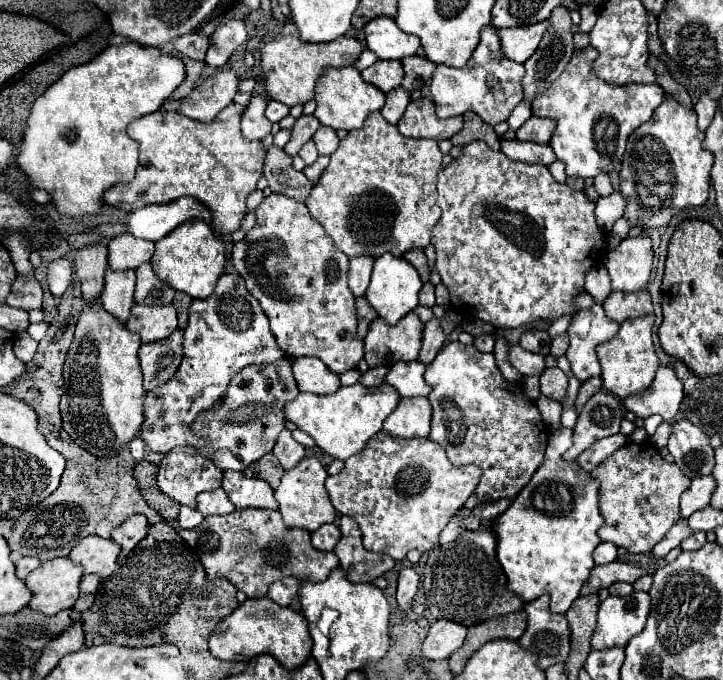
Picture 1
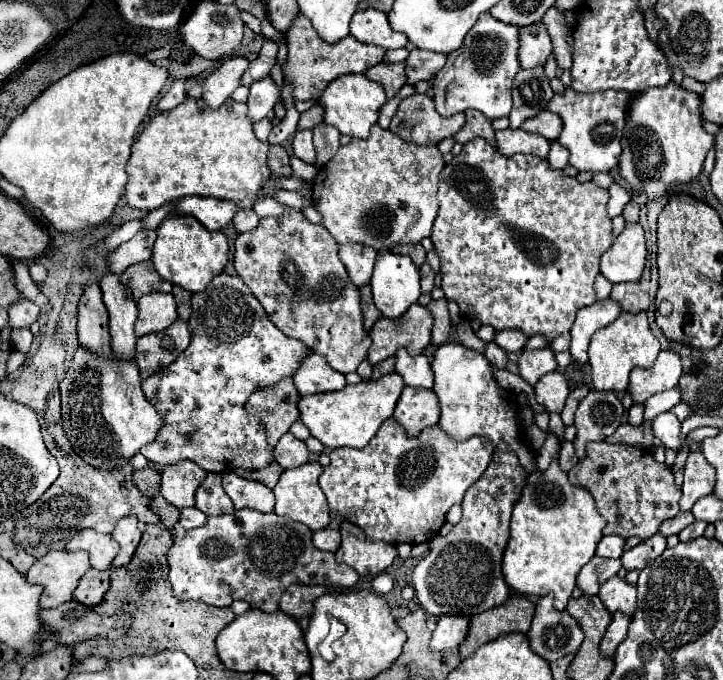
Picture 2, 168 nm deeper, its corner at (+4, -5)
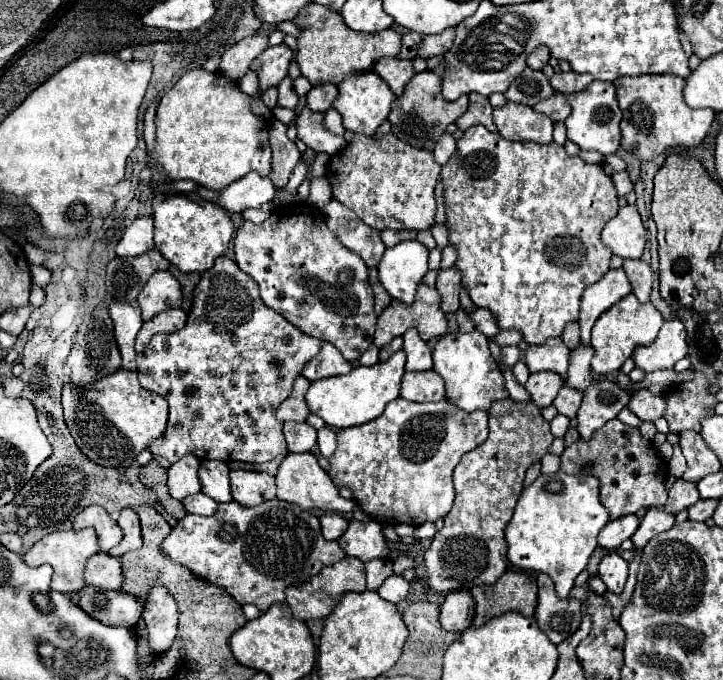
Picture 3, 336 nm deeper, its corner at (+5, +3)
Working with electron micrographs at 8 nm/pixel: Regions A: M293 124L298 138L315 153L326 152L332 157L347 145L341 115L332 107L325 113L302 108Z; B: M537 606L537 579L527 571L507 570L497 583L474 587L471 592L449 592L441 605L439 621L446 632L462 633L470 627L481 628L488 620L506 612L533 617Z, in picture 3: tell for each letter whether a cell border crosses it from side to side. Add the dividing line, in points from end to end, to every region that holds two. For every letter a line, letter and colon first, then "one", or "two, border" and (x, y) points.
A: two, border (324, 113), (322, 125), (328, 131), (342, 135)
B: two, border (471, 592), (470, 595), (474, 603), (474, 615), (471, 626)

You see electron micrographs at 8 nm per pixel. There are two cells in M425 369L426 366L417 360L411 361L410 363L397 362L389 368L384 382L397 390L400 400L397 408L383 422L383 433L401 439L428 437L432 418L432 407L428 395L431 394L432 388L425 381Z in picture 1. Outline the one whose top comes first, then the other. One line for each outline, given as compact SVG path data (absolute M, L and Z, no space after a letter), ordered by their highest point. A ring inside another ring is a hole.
M417 360L397 362L389 368L384 382L397 390L400 399L428 397L432 388L425 381L425 369L426 366Z
M428 397L400 399L397 408L383 422L382 432L401 439L428 437L431 418L432 407Z

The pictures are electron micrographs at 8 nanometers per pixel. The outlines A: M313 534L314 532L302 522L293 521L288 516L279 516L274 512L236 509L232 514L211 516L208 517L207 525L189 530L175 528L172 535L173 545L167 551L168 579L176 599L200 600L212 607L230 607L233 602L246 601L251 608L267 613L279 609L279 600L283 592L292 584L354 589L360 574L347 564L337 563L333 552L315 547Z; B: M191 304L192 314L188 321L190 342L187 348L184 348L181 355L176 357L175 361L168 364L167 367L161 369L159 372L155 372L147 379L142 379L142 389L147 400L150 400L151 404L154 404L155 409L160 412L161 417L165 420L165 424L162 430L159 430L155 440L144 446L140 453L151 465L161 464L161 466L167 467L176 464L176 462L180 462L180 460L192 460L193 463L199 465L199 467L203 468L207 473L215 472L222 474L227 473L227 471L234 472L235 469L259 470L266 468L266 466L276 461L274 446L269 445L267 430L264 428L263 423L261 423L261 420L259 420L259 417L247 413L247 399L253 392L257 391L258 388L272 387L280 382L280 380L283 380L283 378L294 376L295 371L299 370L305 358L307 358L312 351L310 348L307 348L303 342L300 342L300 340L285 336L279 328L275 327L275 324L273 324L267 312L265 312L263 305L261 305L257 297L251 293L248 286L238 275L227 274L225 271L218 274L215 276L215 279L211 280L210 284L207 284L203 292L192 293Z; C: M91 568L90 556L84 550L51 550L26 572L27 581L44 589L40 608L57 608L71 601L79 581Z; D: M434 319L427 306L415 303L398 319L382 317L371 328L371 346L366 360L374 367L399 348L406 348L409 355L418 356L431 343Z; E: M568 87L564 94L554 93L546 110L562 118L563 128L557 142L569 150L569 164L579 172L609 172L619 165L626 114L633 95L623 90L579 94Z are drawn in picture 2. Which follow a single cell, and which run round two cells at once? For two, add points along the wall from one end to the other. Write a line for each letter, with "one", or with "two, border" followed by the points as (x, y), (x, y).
A: one
B: one
C: one
D: one
E: one

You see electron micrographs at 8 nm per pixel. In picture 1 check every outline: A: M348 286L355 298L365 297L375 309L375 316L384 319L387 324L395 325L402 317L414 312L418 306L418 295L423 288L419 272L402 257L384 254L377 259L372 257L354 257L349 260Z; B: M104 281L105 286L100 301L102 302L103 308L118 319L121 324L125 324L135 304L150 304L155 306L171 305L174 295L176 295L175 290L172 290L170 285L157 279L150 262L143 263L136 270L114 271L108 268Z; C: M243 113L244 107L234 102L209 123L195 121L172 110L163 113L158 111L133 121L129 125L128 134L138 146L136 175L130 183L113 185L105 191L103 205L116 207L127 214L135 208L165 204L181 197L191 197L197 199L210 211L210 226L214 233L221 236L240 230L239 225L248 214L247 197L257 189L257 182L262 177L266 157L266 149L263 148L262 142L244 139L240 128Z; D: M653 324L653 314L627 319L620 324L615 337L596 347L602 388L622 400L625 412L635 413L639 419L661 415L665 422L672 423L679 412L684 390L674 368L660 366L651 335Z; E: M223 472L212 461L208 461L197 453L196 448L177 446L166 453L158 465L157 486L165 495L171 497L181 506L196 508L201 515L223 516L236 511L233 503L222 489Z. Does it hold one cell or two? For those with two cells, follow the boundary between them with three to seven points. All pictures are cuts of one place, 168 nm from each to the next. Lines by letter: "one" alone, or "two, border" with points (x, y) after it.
A: two, border (374, 260), (370, 278), (364, 295)
B: two, border (136, 270), (133, 292), (133, 300), (136, 303)
C: one
D: two, border (660, 366), (655, 371), (654, 379), (647, 388), (639, 394), (633, 394), (622, 400)
E: two, border (221, 488), (201, 492), (195, 498), (196, 507)

